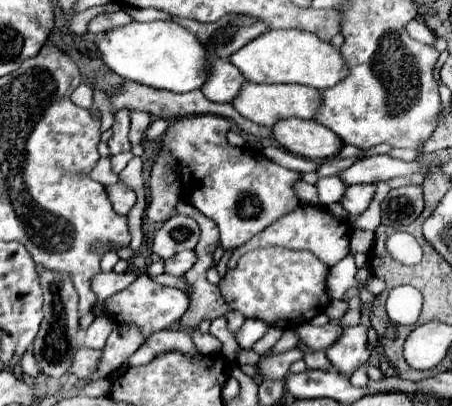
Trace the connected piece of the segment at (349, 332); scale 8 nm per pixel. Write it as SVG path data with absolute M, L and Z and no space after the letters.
M362 291L360 297L362 297L362 323L358 327L342 327L342 335L326 351L326 357L332 361L334 369L346 375L350 375L352 369L364 365L370 357L366 329L370 327L368 303L374 299L374 295Z

